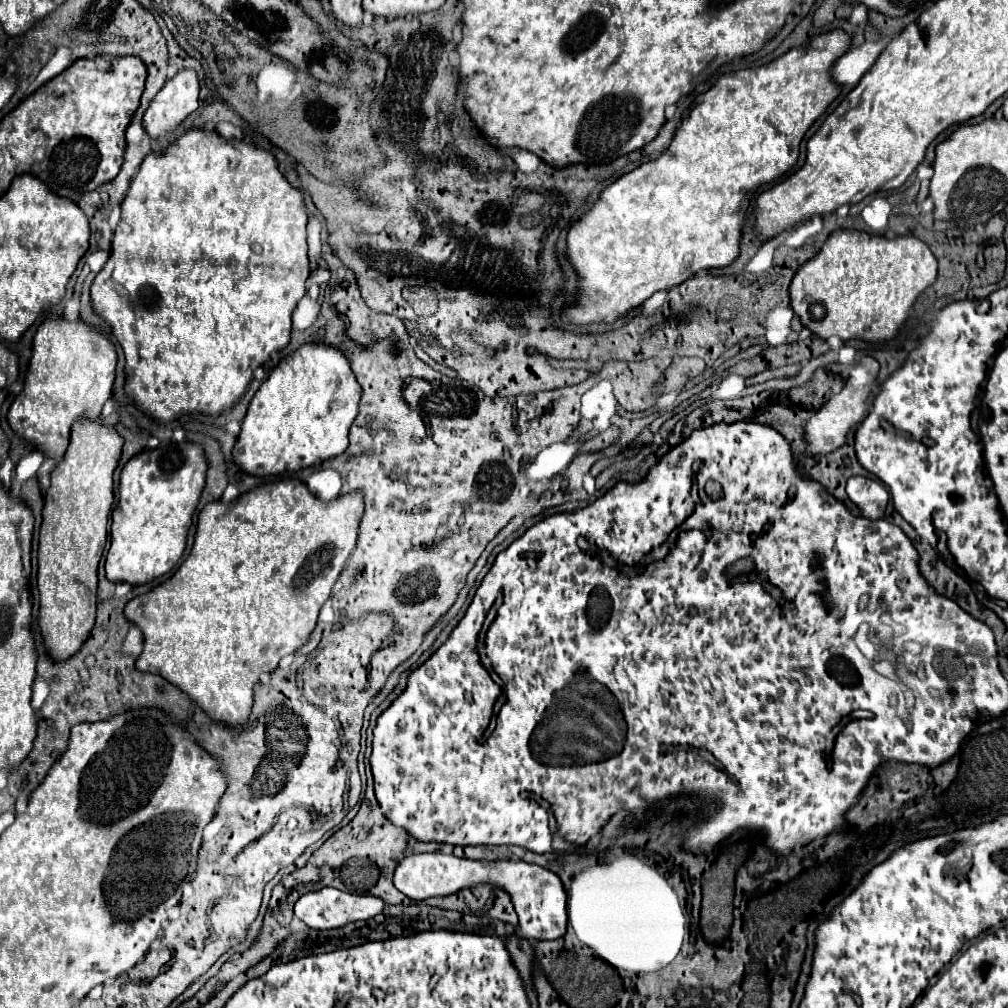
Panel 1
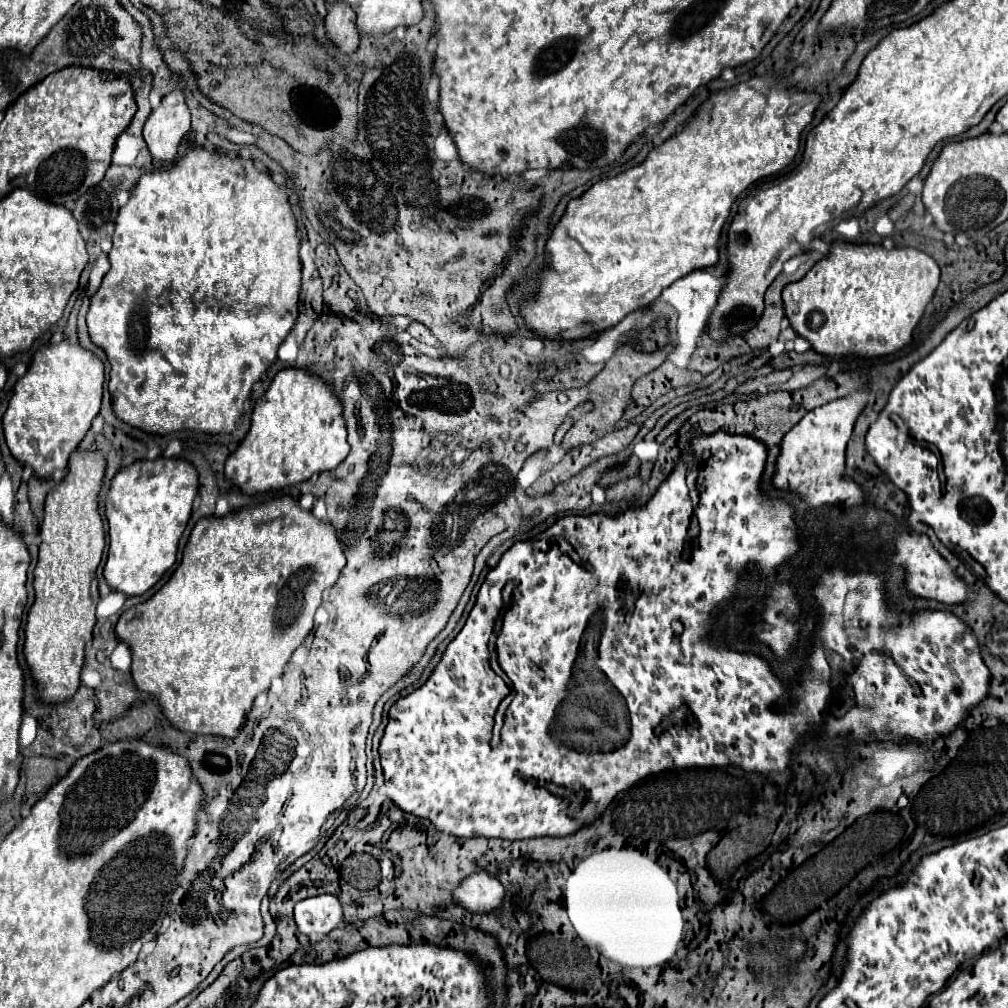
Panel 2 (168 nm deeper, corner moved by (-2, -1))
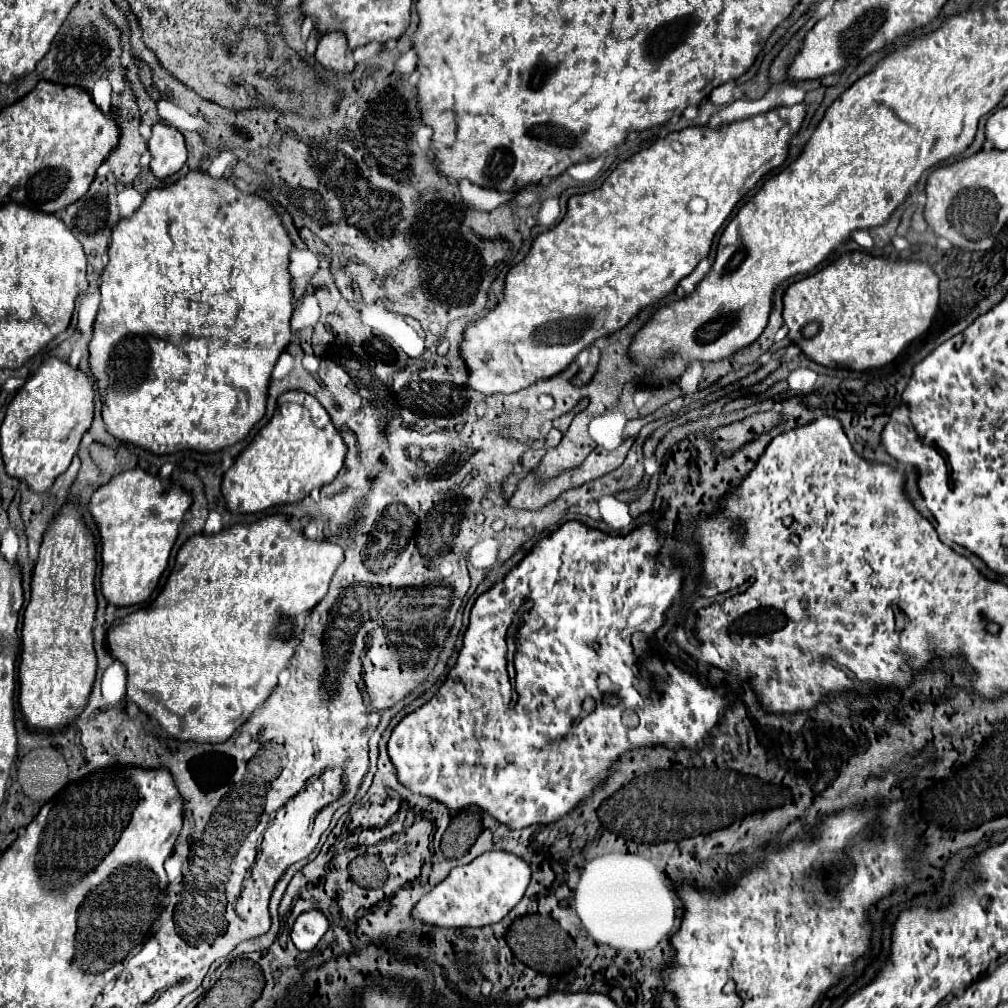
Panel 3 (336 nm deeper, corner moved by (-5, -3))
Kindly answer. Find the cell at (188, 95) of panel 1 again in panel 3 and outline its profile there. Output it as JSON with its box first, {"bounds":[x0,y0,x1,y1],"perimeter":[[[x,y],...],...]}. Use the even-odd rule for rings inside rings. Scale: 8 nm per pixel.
{"bounds":[149,122,187,180],"perimeter":[[[163,122],[153,126],[153,134],[149,138],[149,152],[149,168],[159,180],[167,180],[175,172],[179,172],[187,160],[183,134],[177,128],[171,128]]]}

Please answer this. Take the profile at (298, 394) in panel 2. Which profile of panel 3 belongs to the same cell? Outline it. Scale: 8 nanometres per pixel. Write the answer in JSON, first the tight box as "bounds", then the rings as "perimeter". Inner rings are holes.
{"bounds":[221,390,347,514],"perimeter":[[[289,390],[279,396],[275,416],[225,472],[221,492],[233,514],[255,514],[271,506],[301,502],[313,488],[331,484],[343,468],[347,446],[331,424],[327,410],[307,392]]]}

